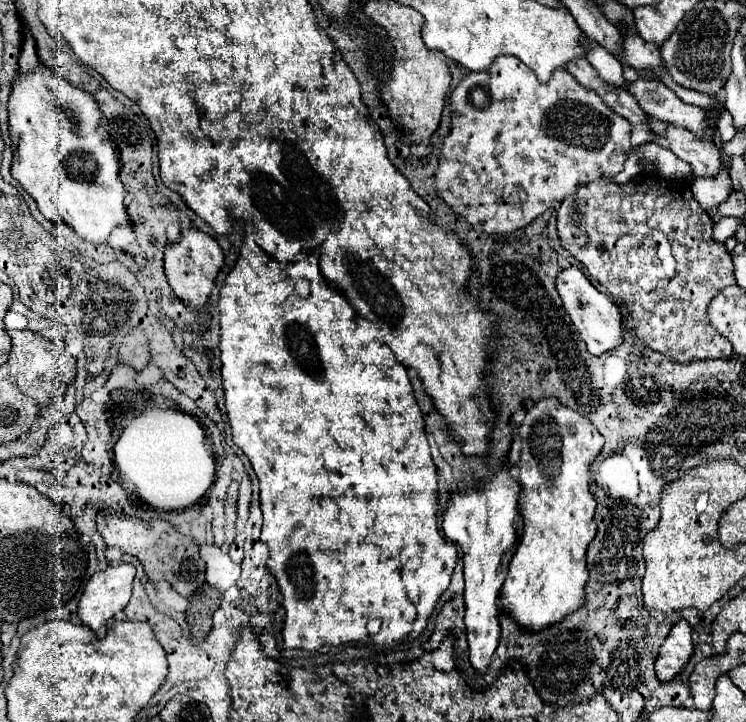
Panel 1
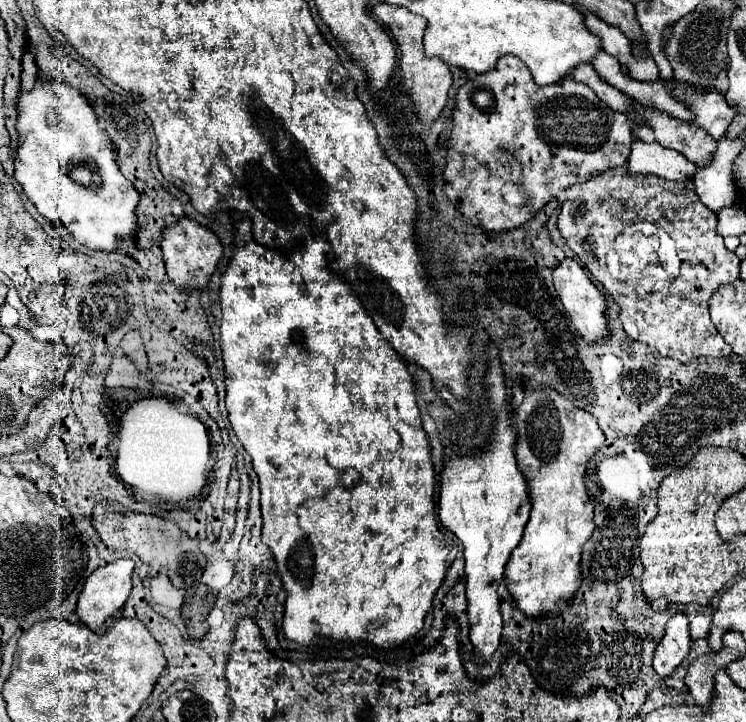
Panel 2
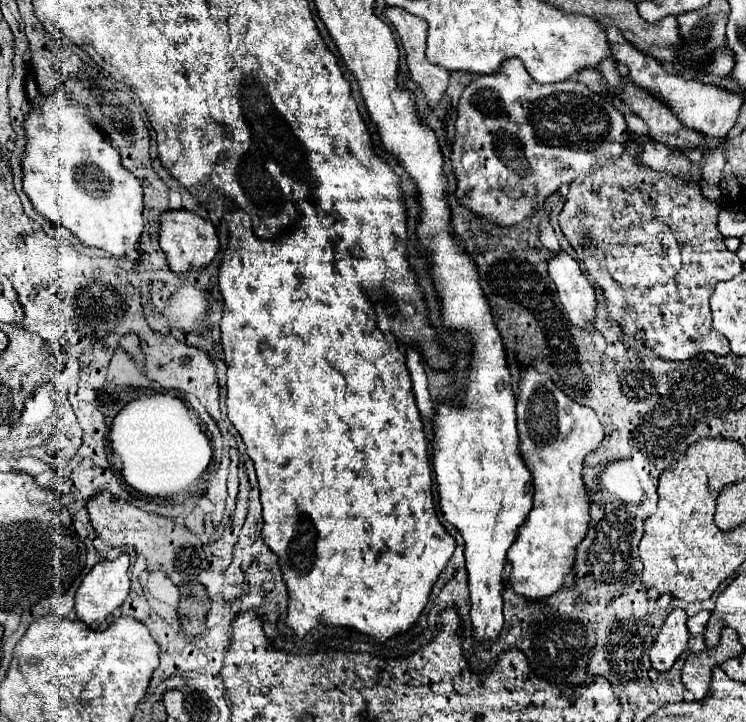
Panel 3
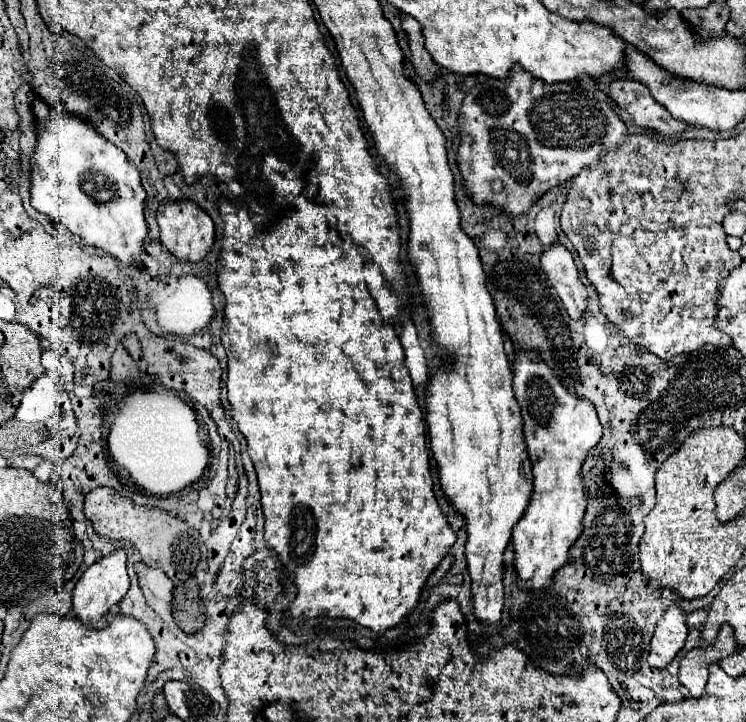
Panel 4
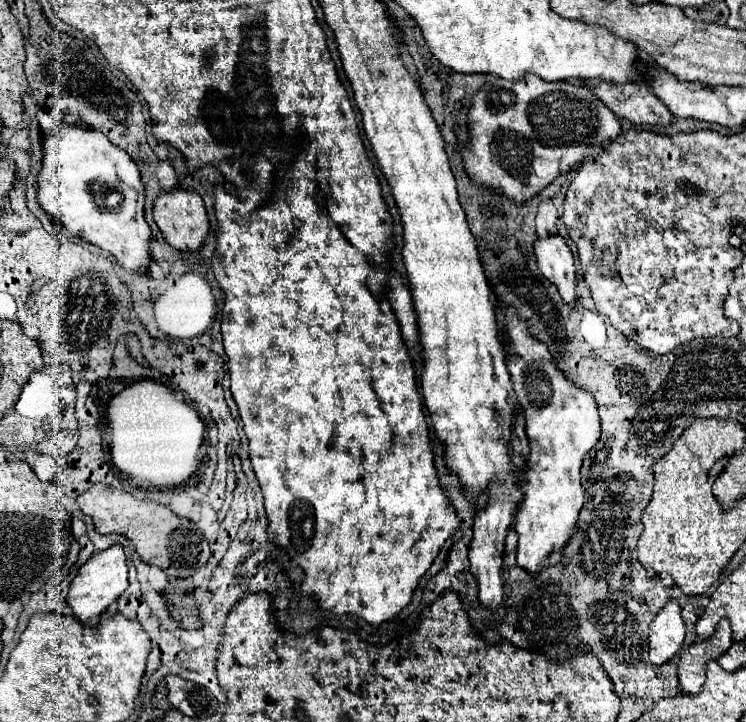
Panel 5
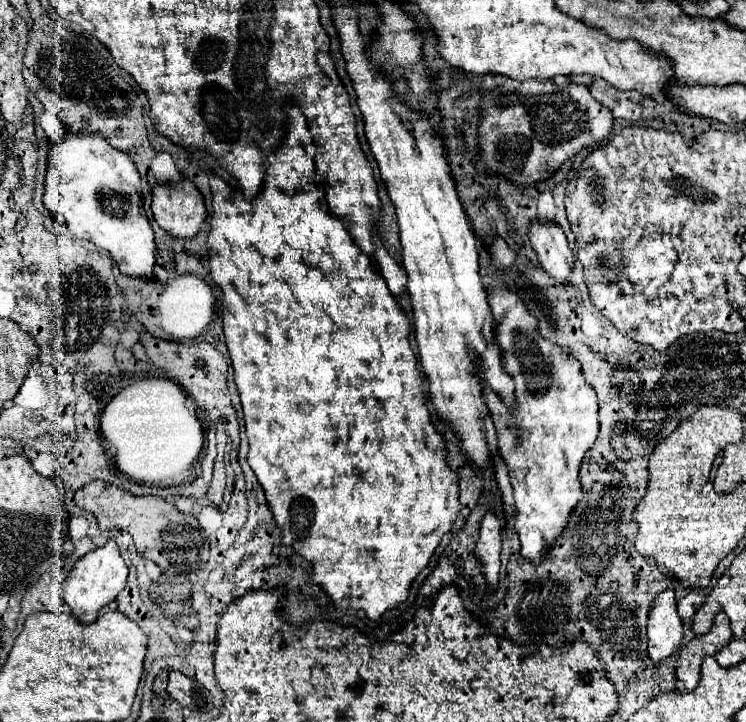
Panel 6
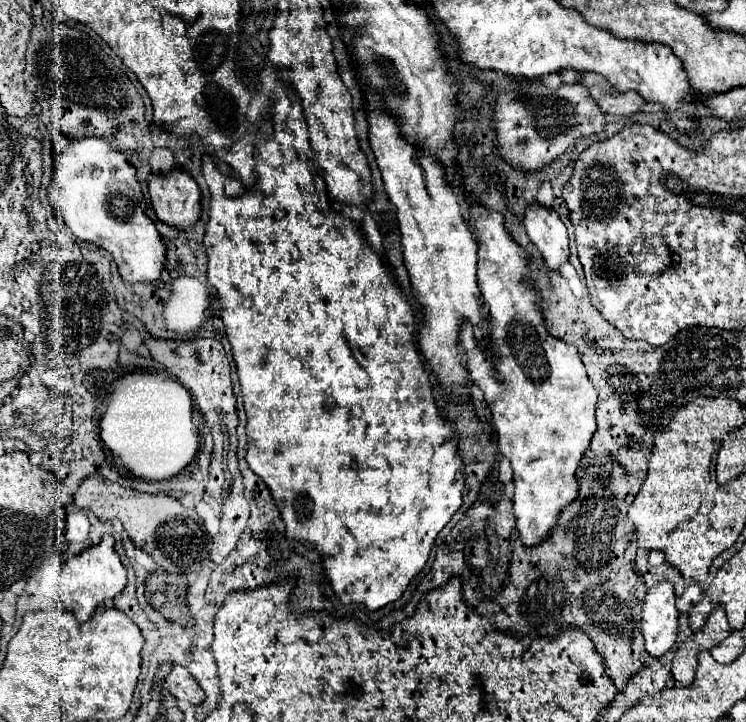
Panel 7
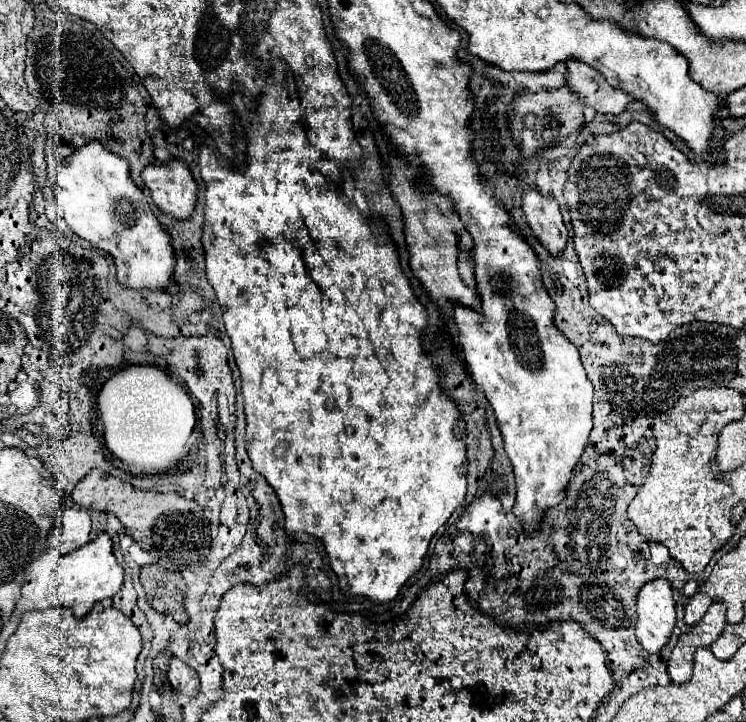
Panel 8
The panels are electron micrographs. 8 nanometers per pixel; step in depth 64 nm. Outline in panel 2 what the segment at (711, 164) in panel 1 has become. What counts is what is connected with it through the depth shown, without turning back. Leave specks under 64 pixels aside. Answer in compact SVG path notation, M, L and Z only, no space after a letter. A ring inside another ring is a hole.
M638 106L638 112L648 120L648 126L654 130L658 144L680 152L686 160L690 160L698 168L708 166L712 162L716 152L716 140L712 140L708 132L696 126L684 124L680 120L674 120L668 114L656 112L652 108Z

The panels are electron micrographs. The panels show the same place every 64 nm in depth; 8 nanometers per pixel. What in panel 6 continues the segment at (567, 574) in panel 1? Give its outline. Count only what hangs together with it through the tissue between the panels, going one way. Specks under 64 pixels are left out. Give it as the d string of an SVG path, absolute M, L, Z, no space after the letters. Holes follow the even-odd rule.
M496 238L490 246L490 264L480 268L482 278L492 282L488 302L496 318L496 340L502 350L502 366L516 384L518 408L508 410L504 402L488 390L484 394L492 414L498 448L506 460L516 498L516 532L520 536L520 556L540 564L552 544L564 532L568 516L582 498L578 470L584 454L598 438L598 398L586 384L580 364L568 356L566 348L552 344L538 332L538 322L530 316L524 302L504 288L504 268L514 262L514 252L504 240ZM516 442L520 446L516 446Z

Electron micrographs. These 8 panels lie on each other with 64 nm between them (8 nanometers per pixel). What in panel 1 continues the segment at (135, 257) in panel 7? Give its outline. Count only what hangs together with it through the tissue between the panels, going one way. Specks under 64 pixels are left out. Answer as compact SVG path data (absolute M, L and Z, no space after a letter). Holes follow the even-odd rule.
M44 64L36 70L18 70L12 82L12 92L8 98L8 128L10 142L14 148L12 158L12 178L36 200L38 210L54 222L66 222L80 238L90 244L106 244L110 232L128 222L128 212L124 208L124 186L118 178L120 160L112 134L108 132L108 120L98 108L94 96L72 86L62 76L56 76Z

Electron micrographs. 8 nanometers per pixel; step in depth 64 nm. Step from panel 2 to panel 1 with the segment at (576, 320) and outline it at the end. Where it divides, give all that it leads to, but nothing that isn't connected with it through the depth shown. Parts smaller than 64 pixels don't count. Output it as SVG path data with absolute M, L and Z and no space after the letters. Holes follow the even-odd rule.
M570 266L566 270L560 272L560 276L556 278L556 288L560 292L560 298L564 302L566 312L572 318L572 324L576 326L576 330L580 332L582 340L588 346L588 352L592 356L600 356L604 352L610 352L614 348L618 348L624 342L624 322L622 322L622 314L620 308L614 304L612 298L608 298L606 294L598 292L590 280L580 272L580 268Z

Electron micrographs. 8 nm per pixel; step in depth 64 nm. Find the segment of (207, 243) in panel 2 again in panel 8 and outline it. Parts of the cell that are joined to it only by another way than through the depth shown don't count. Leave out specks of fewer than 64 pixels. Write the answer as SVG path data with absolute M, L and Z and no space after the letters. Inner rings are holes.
M174 158L164 164L150 164L144 168L142 178L162 214L174 220L188 220L192 216L198 184L184 162Z

